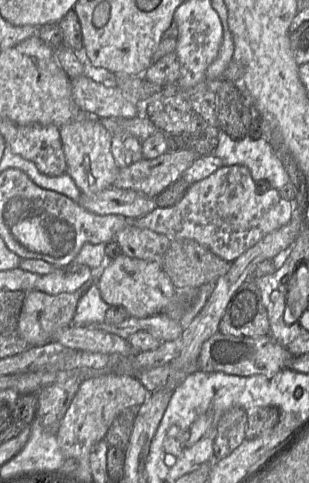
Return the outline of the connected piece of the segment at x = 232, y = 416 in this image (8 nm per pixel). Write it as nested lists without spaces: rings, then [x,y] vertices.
[[[233,407],[222,415],[214,440],[216,460],[229,456],[246,439],[246,426],[247,413],[241,407]]]

